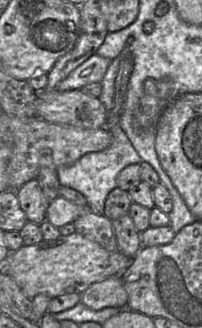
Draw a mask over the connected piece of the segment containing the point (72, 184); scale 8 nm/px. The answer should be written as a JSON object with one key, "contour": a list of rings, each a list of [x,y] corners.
{"contour":[[[115,126],[109,131],[112,135],[112,142],[108,148],[100,152],[87,153],[74,163],[58,168],[60,185],[82,193],[87,199],[87,205],[91,212],[97,215],[104,215],[106,198],[117,187],[116,178],[118,174],[128,165],[143,162],[120,126]]]}

